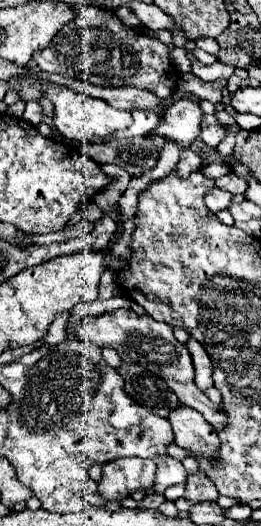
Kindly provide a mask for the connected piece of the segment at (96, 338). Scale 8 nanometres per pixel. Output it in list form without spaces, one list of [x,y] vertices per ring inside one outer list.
[[[118,308],[114,312],[106,312],[100,316],[82,318],[80,322],[74,324],[74,332],[76,332],[78,340],[92,342],[96,346],[110,346],[120,354],[120,358],[124,362],[140,364],[146,370],[158,374],[160,378],[166,380],[168,388],[172,392],[176,392],[176,396],[180,398],[180,402],[184,406],[198,410],[216,432],[224,430],[228,420],[223,408],[219,410],[219,406],[210,401],[208,397],[204,397],[204,392],[194,384],[194,366],[192,366],[190,352],[184,344],[180,344],[174,338],[172,328],[166,326],[164,322],[156,322],[150,316],[136,316],[136,312],[132,312],[128,308]]]

